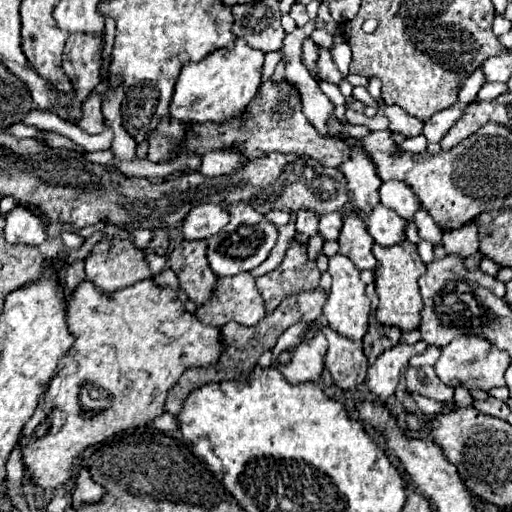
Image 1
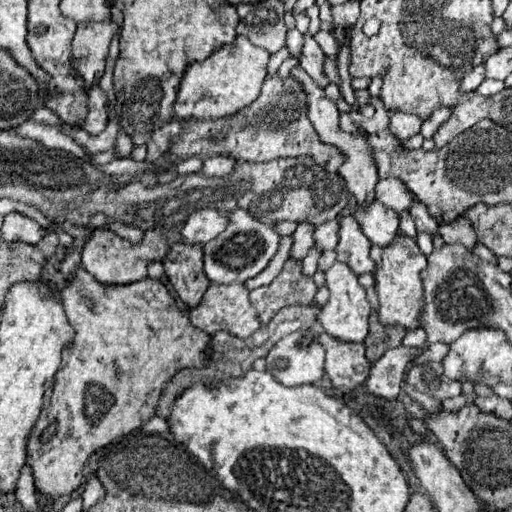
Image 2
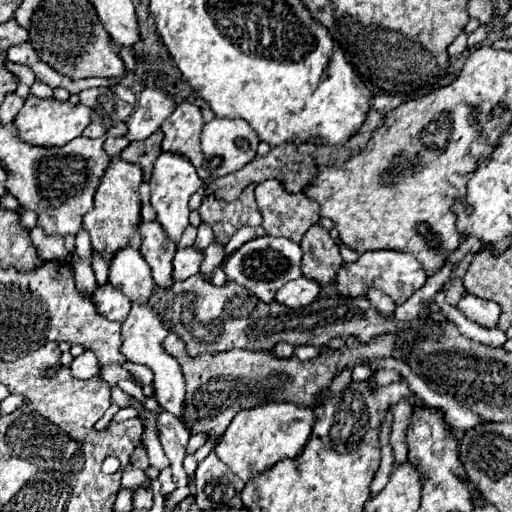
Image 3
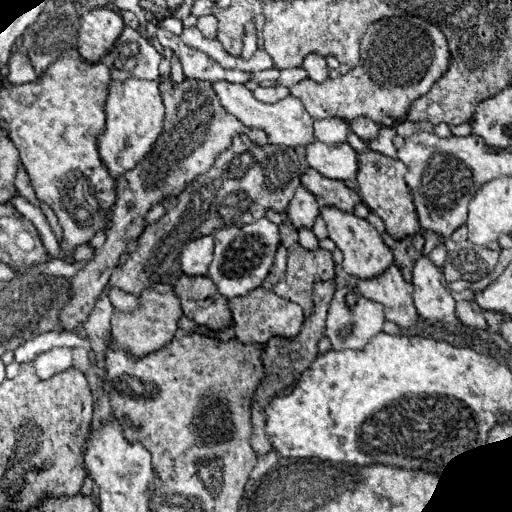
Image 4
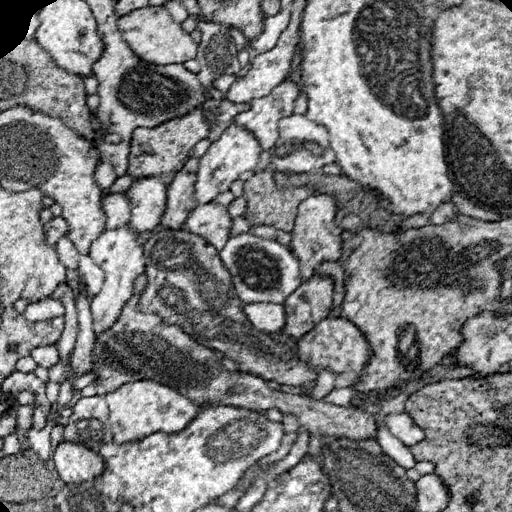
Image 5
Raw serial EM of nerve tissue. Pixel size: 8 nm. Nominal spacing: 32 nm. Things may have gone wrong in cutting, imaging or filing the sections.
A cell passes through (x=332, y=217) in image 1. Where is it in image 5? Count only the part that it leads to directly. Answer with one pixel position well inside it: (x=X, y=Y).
(x=214, y=221)

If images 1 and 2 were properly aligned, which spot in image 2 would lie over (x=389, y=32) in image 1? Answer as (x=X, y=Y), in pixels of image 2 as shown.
(x=389, y=33)

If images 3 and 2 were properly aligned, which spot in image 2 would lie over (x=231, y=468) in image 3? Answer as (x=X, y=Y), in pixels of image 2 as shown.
(x=253, y=42)

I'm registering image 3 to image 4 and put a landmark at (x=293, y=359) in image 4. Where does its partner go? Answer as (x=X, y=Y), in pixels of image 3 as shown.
(x=294, y=161)

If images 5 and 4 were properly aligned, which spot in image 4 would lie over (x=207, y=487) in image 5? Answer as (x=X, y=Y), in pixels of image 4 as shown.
(x=38, y=168)

